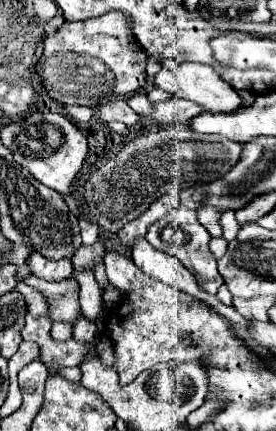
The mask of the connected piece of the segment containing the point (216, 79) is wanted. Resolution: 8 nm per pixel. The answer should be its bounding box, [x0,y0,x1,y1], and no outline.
[155,59,241,113]

